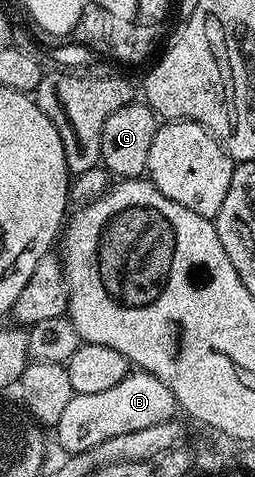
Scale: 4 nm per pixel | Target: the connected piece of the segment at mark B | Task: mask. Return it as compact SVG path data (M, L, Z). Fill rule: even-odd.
M139 369L133 372L133 375L128 375L125 379L123 376L110 389L102 389L102 393L73 394L70 405L66 405L54 428L54 434L64 453L89 451L102 445L102 441L110 441L110 437L165 423L177 414L174 393L170 393L170 389L166 389L158 377Z

